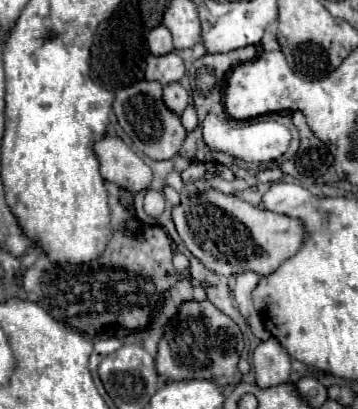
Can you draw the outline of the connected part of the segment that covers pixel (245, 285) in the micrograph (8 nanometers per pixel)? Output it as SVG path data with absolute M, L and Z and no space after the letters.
M241 272L235 276L235 286L233 286L233 298L235 298L235 304L241 312L241 316L249 322L253 334L257 338L269 338L271 334L263 328L261 324L261 318L253 306L253 300L251 300L251 292L257 288L257 282L261 282L261 274L257 272Z

